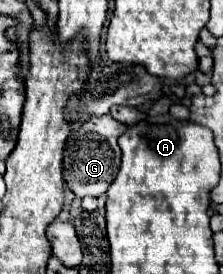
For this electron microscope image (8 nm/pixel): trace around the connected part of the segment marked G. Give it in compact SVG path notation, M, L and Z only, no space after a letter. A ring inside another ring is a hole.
M110 115L86 119L66 141L64 149L64 181L76 197L100 197L108 191L120 169L118 137L126 131L126 125L114 121Z

